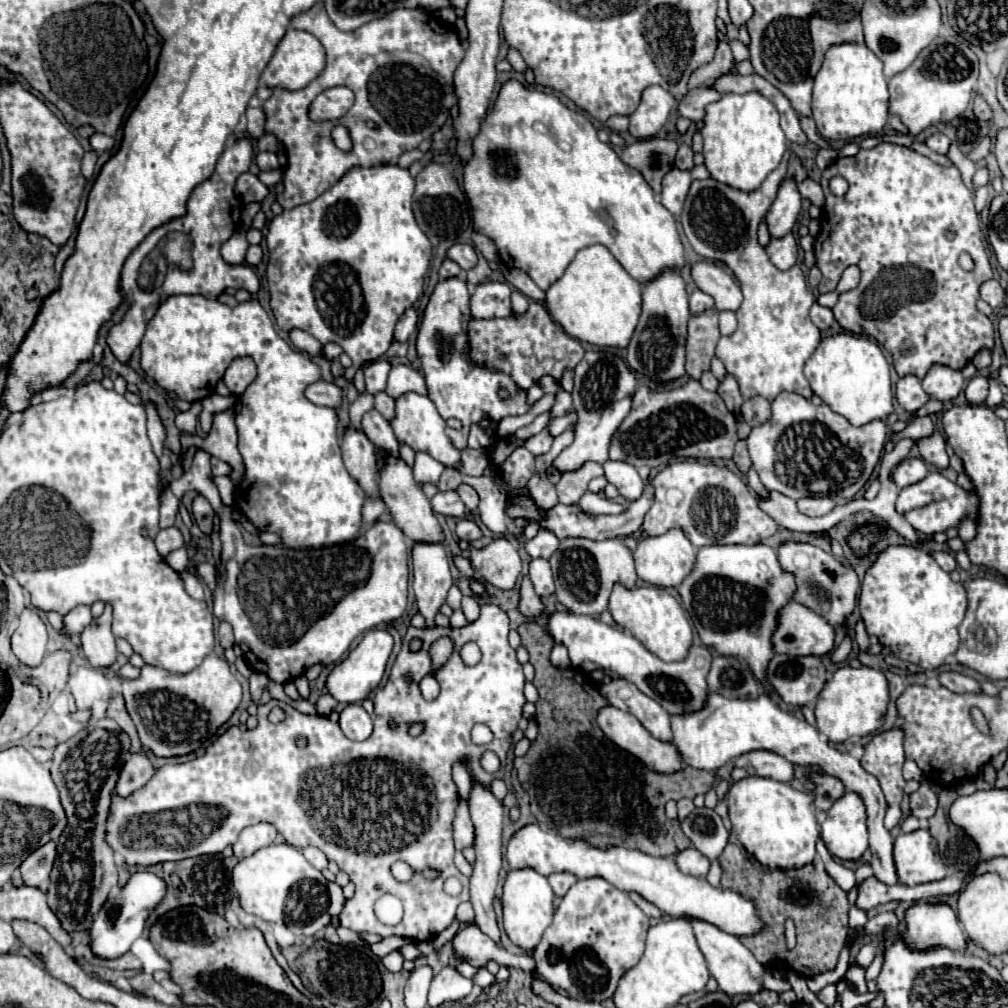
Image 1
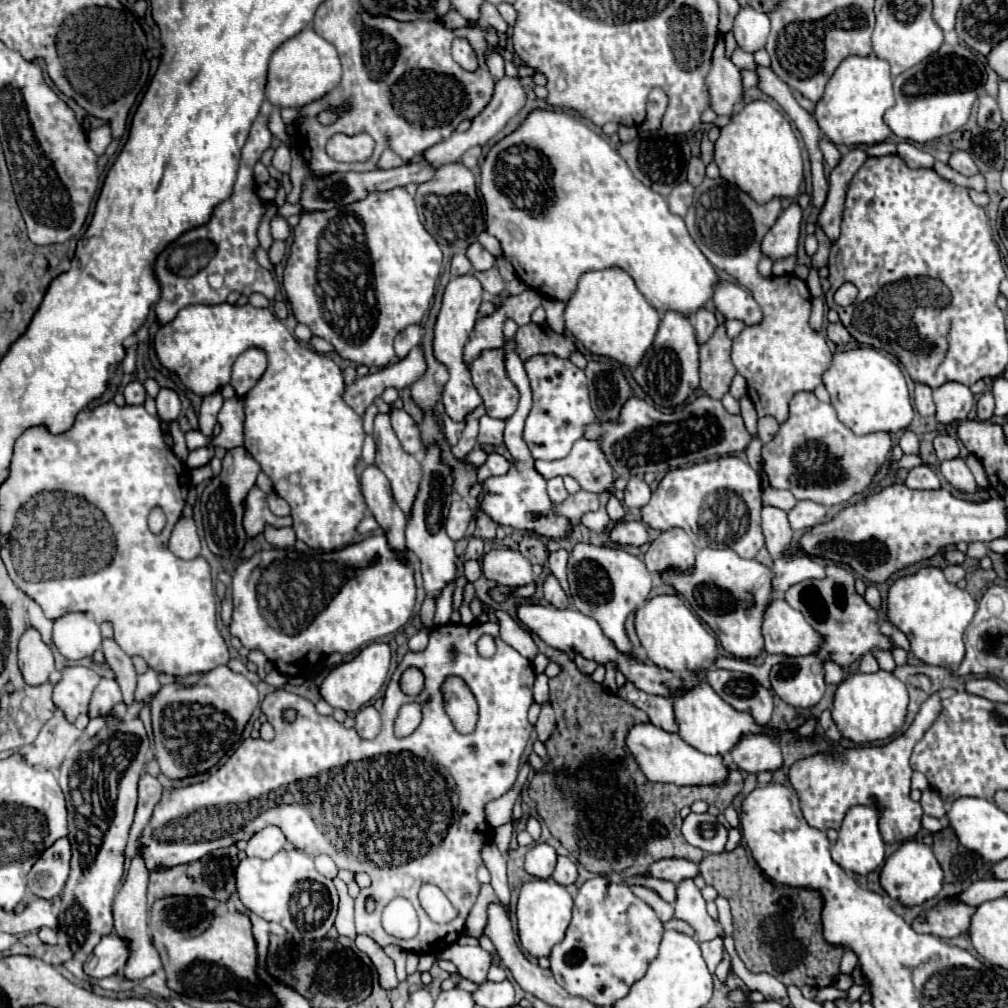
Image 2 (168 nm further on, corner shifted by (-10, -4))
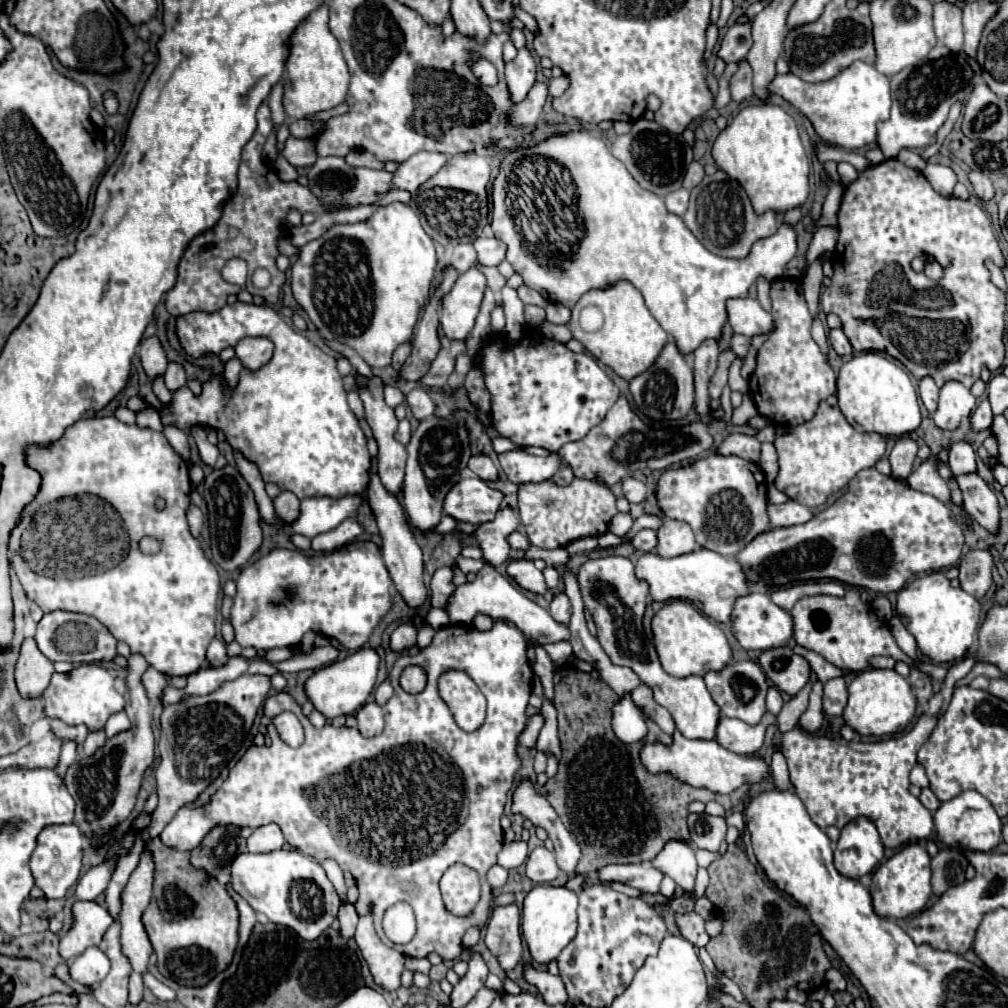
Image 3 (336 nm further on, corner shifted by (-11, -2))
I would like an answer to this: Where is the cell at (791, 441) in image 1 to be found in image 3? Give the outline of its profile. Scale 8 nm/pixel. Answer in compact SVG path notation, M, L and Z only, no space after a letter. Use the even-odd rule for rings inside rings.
M822 401L812 421L790 427L788 433L778 435L774 447L780 463L780 471L774 481L776 489L814 509L824 505L830 495L842 491L858 471L874 467L886 451L886 439L880 433L856 431L844 419L838 407L830 407L826 401Z

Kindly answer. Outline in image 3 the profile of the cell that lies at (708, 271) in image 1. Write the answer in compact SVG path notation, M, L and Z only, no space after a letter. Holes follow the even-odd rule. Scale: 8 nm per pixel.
M752 297L728 299L726 311L728 311L728 323L732 325L734 333L752 337L772 329L772 315L760 307L758 299Z

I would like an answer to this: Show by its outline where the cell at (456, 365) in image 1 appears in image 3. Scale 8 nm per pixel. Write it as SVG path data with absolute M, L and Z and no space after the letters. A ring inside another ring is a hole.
M476 269L462 273L454 287L444 295L440 325L448 339L464 341L474 327L478 307L486 289L486 277Z

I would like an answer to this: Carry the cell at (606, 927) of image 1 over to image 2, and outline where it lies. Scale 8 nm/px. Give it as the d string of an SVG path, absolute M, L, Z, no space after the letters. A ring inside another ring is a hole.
M591 877L587 879L579 893L575 895L575 907L573 907L573 919L567 929L567 935L563 943L555 945L549 961L551 961L551 971L555 975L555 981L571 995L579 995L587 999L593 1005L599 1007L611 1007L617 999L625 997L635 981L639 981L649 963L657 957L657 949L663 937L663 923L655 915L647 903L643 903L639 897L631 893L627 885L617 885L611 883L607 877Z

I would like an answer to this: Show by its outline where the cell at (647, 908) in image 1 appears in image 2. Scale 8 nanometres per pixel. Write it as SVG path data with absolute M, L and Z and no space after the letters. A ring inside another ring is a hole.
M631 885L629 887L639 899L643 899L657 915L659 915L659 919L665 923L665 921L669 921L669 919L673 919L673 905L671 903L667 903L657 891L653 891L653 889L649 889L649 887L643 887L643 885Z

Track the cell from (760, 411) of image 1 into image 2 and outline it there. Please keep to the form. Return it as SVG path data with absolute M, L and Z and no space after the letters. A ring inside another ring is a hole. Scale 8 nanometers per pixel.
M771 417L759 419L759 439L761 439L761 443L769 443L775 437L777 431L779 431L779 423L775 423L775 419L771 419Z

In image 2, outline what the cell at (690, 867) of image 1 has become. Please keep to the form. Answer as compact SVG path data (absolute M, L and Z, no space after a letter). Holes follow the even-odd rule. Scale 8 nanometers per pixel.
M661 859L645 869L645 875L671 881L671 883L679 883L679 879L685 879L685 877L693 879L697 873L699 873L699 865L687 859Z

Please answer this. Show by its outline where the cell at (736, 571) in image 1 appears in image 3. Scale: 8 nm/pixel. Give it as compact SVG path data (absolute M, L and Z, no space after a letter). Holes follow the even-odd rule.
M698 549L680 557L662 559L654 553L644 553L636 561L636 575L650 585L650 595L654 601L686 599L692 601L700 613L714 619L716 623L728 623L732 615L732 605L736 599L752 593L752 581L748 581L744 569L734 557L724 557L710 549Z

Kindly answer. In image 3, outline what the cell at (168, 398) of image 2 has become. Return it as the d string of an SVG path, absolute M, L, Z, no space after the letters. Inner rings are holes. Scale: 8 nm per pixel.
M170 363L166 373L164 373L164 383L168 387L170 393L176 393L178 389L182 389L186 385L186 375L184 375L184 369L176 363Z

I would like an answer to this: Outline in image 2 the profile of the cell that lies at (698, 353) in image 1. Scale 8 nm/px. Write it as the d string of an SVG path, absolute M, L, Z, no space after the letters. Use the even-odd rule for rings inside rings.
M719 325L715 335L699 349L701 361L701 389L713 399L721 399L731 385L735 365L731 363L731 339L725 327Z

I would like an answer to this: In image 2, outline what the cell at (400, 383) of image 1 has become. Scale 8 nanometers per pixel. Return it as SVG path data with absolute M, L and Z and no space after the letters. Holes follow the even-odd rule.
M439 401L439 405L437 405L438 411L441 413L444 419L445 426L445 438L450 445L455 445L458 442L457 434L462 432L462 424L466 424L465 421L462 422L454 422L452 421L444 412L443 404Z

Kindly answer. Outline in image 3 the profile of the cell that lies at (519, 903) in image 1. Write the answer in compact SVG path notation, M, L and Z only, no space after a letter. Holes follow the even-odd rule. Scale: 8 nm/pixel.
M536 885L524 899L522 907L522 937L528 943L530 955L538 963L554 961L560 951L576 937L576 907L578 893L560 885Z

